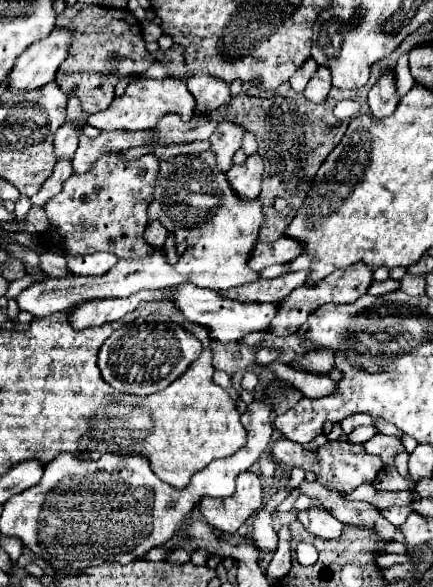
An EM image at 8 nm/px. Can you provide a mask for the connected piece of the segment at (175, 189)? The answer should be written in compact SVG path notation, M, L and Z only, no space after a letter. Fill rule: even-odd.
M210 151L200 155L178 155L168 163L160 161L160 175L156 181L154 201L148 207L148 219L158 219L174 235L176 243L186 241L188 247L176 265L168 263L166 251L154 251L152 255L134 261L120 259L102 277L68 275L64 279L48 277L38 281L20 293L16 303L20 311L28 311L34 317L46 317L50 313L70 309L70 305L78 305L80 301L130 297L142 289L164 289L186 281L212 291L226 291L252 283L258 279L258 273L248 269L248 257L256 243L262 217L262 205L258 199L244 203L232 193L226 175L218 171Z

